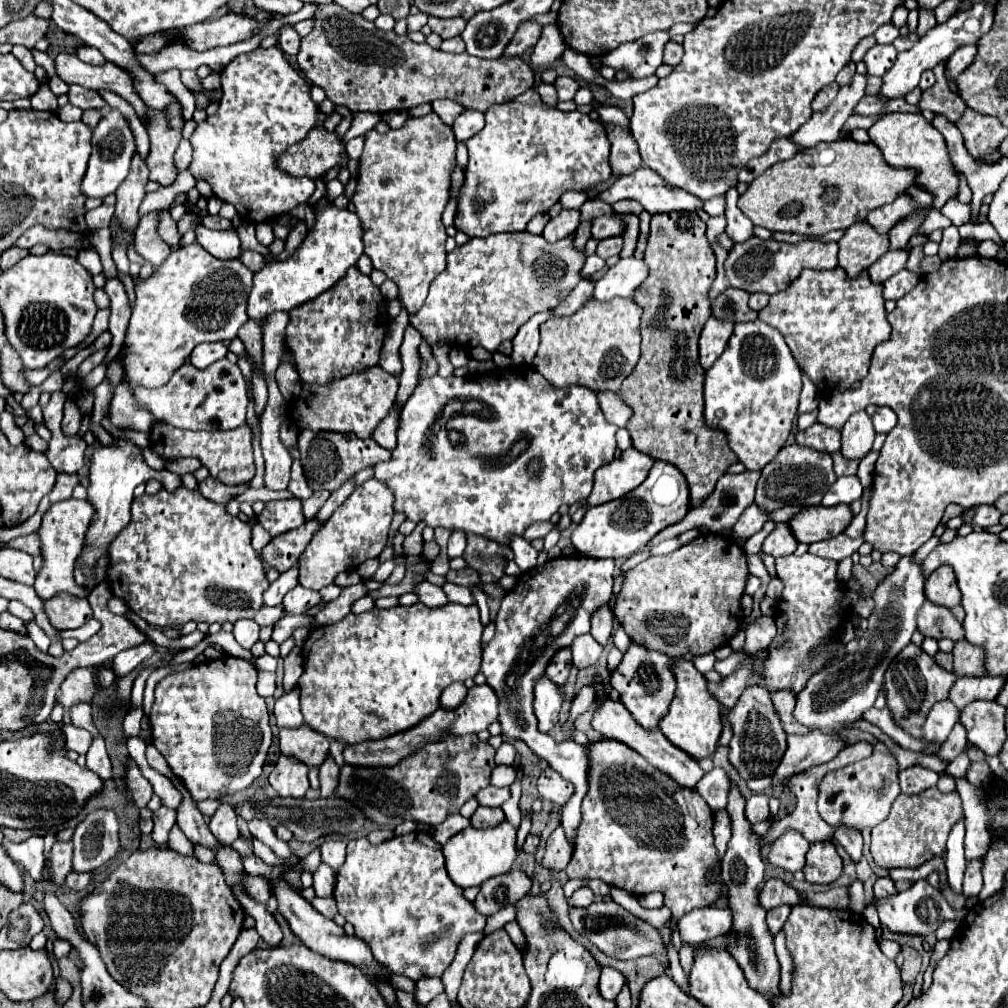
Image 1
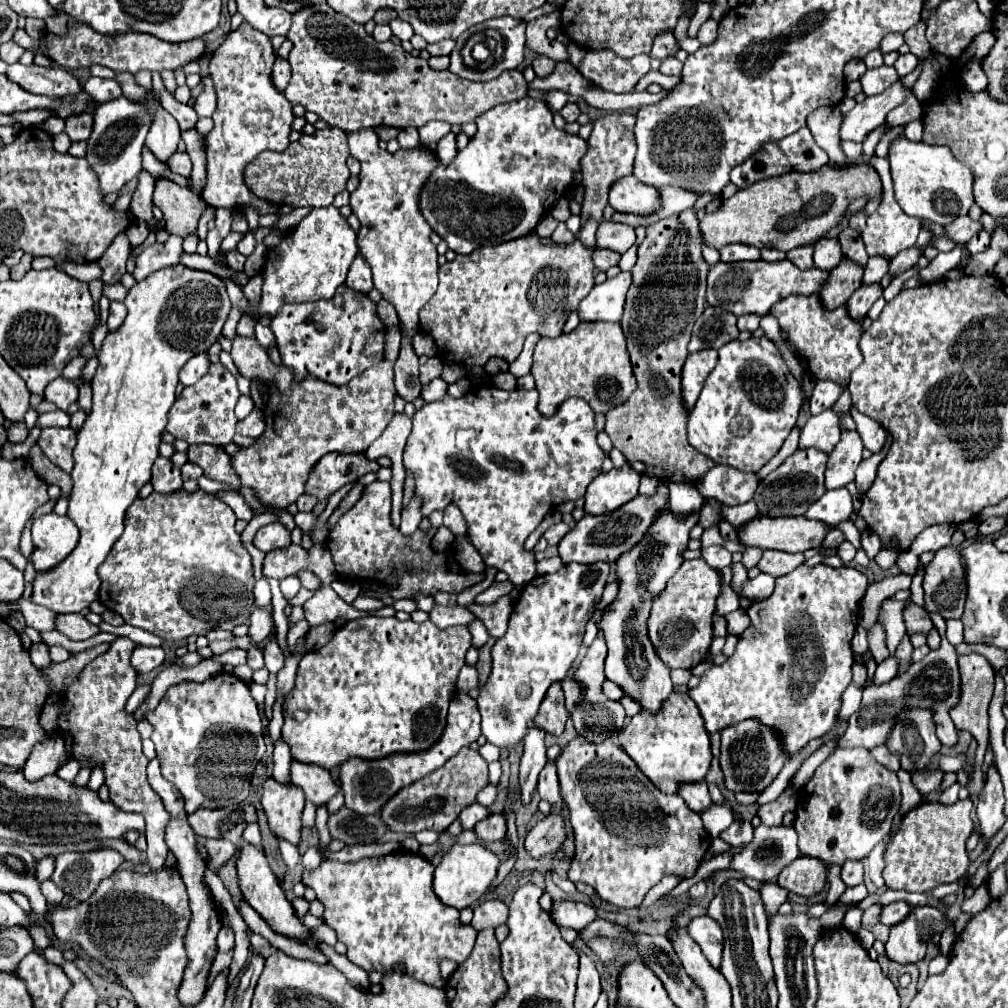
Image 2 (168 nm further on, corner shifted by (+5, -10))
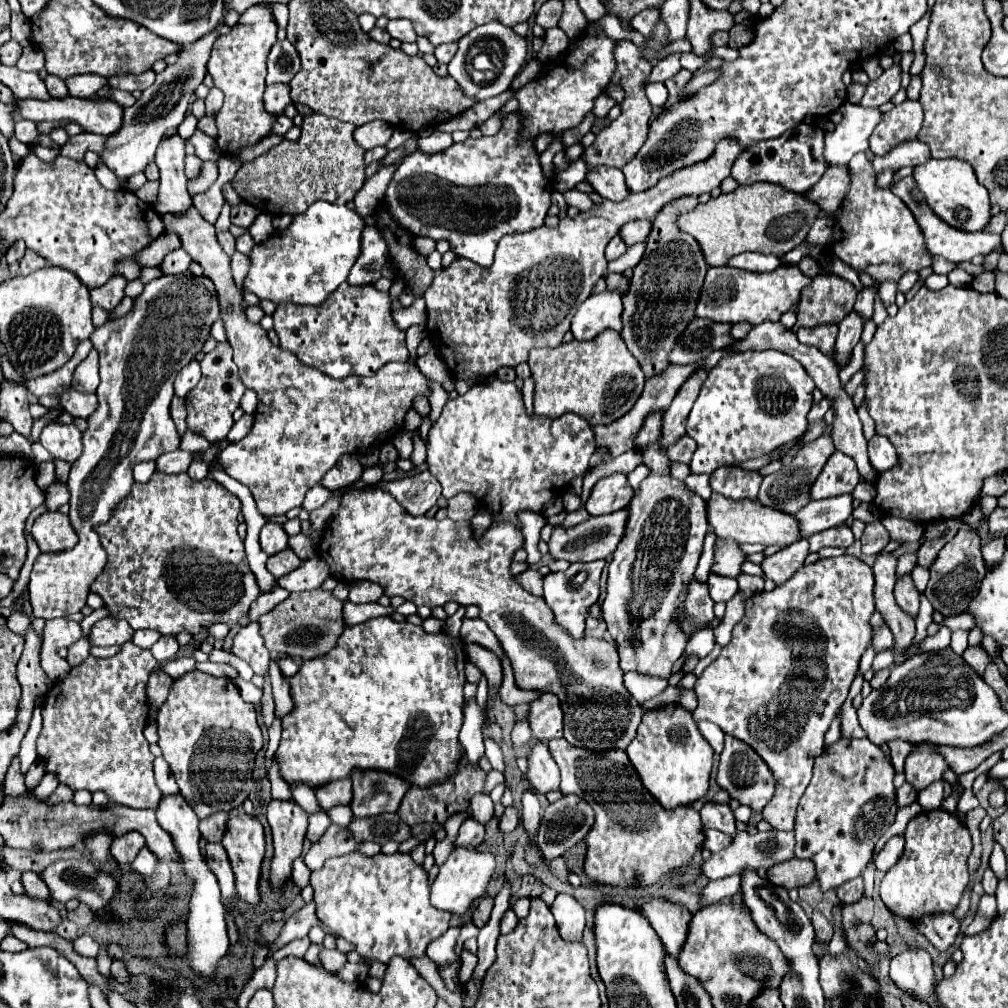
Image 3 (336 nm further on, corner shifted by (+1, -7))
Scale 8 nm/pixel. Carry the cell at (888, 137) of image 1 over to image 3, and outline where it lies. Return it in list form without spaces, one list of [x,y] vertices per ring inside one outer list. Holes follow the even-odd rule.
[[[930,159],[928,163],[916,167],[914,179],[920,187],[920,191],[926,195],[926,201],[930,209],[946,221],[950,227],[956,227],[960,231],[984,231],[990,223],[990,199],[984,185],[976,181],[976,175],[968,163],[956,161],[956,159]]]

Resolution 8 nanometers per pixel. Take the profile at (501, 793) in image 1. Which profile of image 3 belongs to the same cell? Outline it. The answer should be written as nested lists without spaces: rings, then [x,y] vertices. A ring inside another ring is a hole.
[[[466,819],[466,823],[462,823],[462,827],[458,831],[458,837],[454,841],[454,849],[458,849],[458,847],[474,849],[482,843],[482,839],[484,839],[484,825],[476,823],[474,819]]]

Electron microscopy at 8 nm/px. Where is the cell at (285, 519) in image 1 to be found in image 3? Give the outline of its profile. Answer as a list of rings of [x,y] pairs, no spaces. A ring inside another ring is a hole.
[[[268,521],[260,531],[260,547],[264,547],[264,553],[276,555],[288,547],[288,535],[282,529],[280,523]]]

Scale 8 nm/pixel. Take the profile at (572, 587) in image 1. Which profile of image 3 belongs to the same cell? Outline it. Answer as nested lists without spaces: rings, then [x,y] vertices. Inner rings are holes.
[[[590,561],[590,563],[572,563],[566,571],[548,573],[544,577],[544,601],[554,611],[556,623],[562,625],[574,639],[584,635],[584,619],[588,617],[588,609],[600,597],[600,573],[604,569],[604,561]]]

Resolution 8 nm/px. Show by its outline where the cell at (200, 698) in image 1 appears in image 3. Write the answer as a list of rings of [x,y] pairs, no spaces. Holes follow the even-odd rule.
[[[200,671],[186,673],[172,683],[156,723],[162,755],[172,769],[182,797],[200,819],[218,811],[232,811],[244,803],[254,785],[254,757],[264,741],[254,705],[240,697],[232,679]]]

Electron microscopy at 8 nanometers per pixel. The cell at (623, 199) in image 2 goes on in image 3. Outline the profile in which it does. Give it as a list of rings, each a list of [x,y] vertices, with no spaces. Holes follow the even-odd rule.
[[[598,167],[596,171],[588,171],[586,183],[590,183],[596,193],[610,201],[622,201],[630,195],[622,171],[614,167]]]

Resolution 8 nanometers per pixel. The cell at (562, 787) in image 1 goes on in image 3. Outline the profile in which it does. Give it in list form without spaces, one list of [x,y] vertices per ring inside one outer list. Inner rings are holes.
[[[536,743],[528,751],[526,777],[528,777],[530,785],[542,795],[558,787],[560,771],[558,771],[558,767],[556,767],[554,759],[550,757],[550,751],[548,751],[548,747],[544,743]]]

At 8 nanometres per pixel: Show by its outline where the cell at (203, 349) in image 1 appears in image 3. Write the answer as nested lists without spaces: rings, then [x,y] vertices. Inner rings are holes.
[[[192,361],[192,363],[188,363],[178,375],[176,375],[176,381],[174,381],[174,393],[176,393],[176,397],[186,397],[186,393],[192,389],[192,387],[196,387],[196,383],[200,381],[200,377],[202,377],[202,373],[200,373],[200,365],[198,365],[198,361]]]

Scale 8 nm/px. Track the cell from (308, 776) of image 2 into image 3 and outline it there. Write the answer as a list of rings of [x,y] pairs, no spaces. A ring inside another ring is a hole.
[[[342,779],[342,781],[328,783],[324,787],[318,787],[316,799],[318,799],[318,803],[322,805],[324,811],[328,811],[336,805],[350,805],[350,801],[352,801],[352,781]]]

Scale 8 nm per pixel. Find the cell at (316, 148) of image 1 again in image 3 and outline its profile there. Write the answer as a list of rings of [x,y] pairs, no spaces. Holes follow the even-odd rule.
[[[312,113],[306,115],[298,141],[284,141],[274,145],[268,153],[244,163],[232,179],[232,185],[242,201],[258,207],[262,213],[298,215],[314,201],[328,201],[346,205],[354,199],[366,181],[364,149],[354,141],[354,123]]]

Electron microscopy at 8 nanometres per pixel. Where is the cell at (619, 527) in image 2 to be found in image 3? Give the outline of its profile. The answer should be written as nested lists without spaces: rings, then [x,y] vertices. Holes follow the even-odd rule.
[[[614,511],[608,515],[598,515],[598,517],[590,517],[588,521],[564,529],[564,527],[554,527],[552,537],[548,541],[548,549],[552,559],[566,559],[570,563],[576,561],[596,561],[596,559],[606,559],[608,555],[612,555],[616,551],[616,545],[620,543],[622,535],[624,535],[624,523],[628,519],[628,511]]]

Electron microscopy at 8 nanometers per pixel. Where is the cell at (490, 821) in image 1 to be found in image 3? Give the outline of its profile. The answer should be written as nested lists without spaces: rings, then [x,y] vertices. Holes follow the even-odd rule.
[[[508,807],[506,811],[504,811],[504,815],[502,815],[502,821],[500,821],[500,825],[498,825],[498,829],[506,835],[506,833],[510,833],[510,831],[514,831],[516,827],[518,827],[518,823],[520,823],[520,811],[518,811],[518,807]]]

